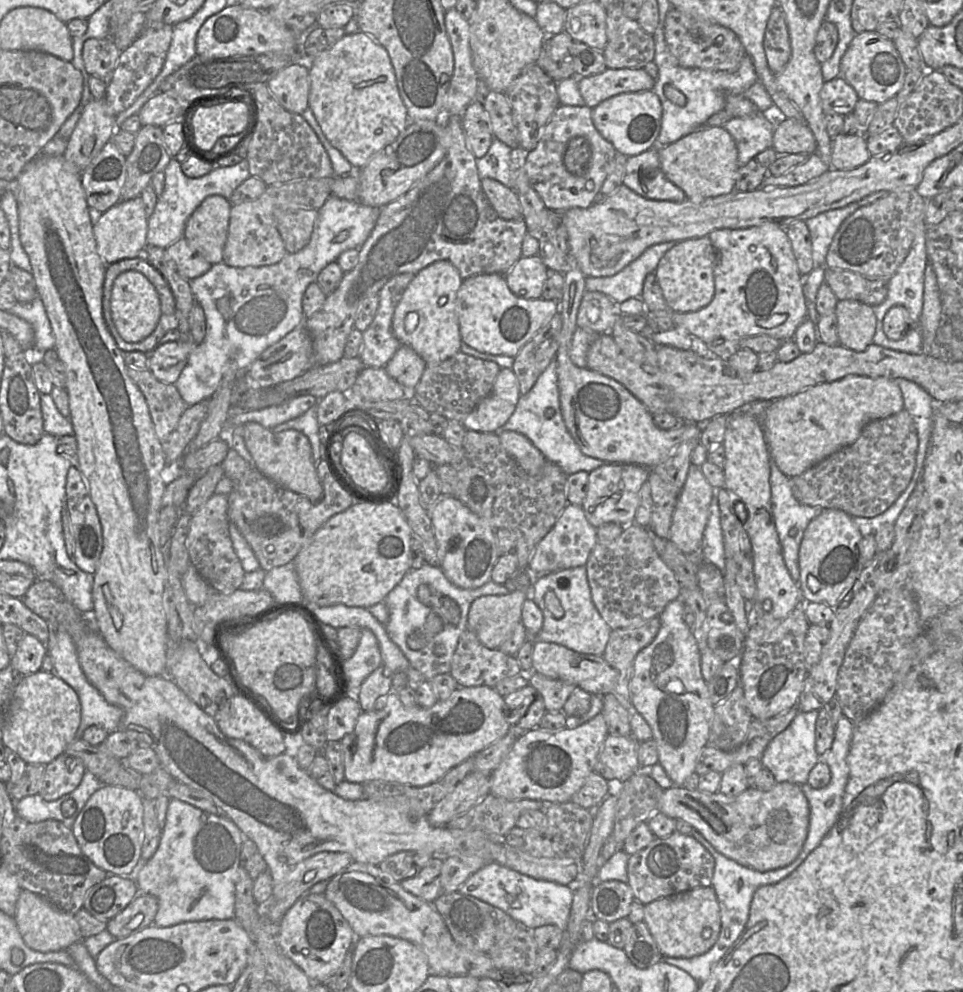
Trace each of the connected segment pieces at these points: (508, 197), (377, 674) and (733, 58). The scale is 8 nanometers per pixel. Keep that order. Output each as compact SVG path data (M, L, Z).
M492 178L481 179L481 187L499 217L505 220L521 217L521 206L514 189Z
M381 665L375 669L357 690L357 701L362 711L380 710L391 692L392 678Z
M672 7L665 20L665 40L677 64L685 68L734 70L746 55L745 48L730 28Z

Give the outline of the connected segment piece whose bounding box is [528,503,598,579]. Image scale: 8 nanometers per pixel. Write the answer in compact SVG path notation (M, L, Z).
M568 503L551 530L537 544L530 558L528 568L534 579L550 572L585 565L598 542L596 529L586 519L582 506Z

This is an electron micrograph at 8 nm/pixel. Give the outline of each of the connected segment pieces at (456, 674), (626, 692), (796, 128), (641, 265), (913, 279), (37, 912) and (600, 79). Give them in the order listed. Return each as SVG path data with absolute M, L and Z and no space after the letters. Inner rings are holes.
M468 629L461 633L450 670L459 687L494 688L500 681L518 676L520 672L516 655L485 647Z
M656 616L637 627L611 630L603 658L618 673L613 693L623 706L629 709L631 709L630 682L633 677L634 659L641 649L654 640L660 625L660 618Z
M786 118L776 123L771 147L778 155L816 152L816 140L802 119Z
M663 242L648 247L638 258L612 276L586 277L585 291L601 292L616 304L630 298L641 298L646 276L654 273L660 258L676 242Z
M920 221L917 223L915 238L907 257L905 258L903 263L896 269L894 274L891 275L888 279L888 291L886 298L879 305L871 306L877 319L876 330L872 339L872 344L876 344L891 350L910 353L909 347L907 347L907 345L909 345L909 342L906 342L905 340L903 340L903 338L899 340L889 339L883 332L882 322L885 314L891 307L901 305L908 310L910 317L914 322L914 327L918 325L923 307L924 278L927 263L928 258L926 251L926 225L923 221Z
M22 890L19 895L14 920L25 944L39 952L66 950L70 945L83 941L80 926L74 915L28 890Z
M607 68L602 73L578 78L579 92L590 108L620 93L652 90L654 84L655 79L643 68Z

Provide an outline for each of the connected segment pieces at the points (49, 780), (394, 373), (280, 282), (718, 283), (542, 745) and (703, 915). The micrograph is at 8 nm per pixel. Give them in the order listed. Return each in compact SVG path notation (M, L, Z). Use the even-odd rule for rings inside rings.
M62 753L45 765L39 795L46 801L57 800L74 791L85 772L86 768L80 758Z
M400 345L391 360L385 366L389 376L407 390L413 390L418 384L426 362L412 348Z
M330 195L318 210L309 243L299 252L287 253L278 263L260 267L232 267L224 262L213 264L205 274L191 280L190 286L195 301L205 312L206 335L202 343L194 344L188 363L174 384L184 402L193 406L208 401L218 389L231 364L235 364L241 371L246 371L268 347L302 326L307 319L303 312L302 299L308 285L317 281L322 269L336 261L341 253L353 248L360 249L372 232L379 214L380 208Z
M762 223L740 229L717 229L708 235L716 247L715 293L711 302L694 312L645 312L648 328L667 331L683 327L702 345L716 339L738 344L742 339L767 335L782 342L792 340L797 327L807 318L803 279L785 227Z
M602 713L574 729L566 727L560 731L543 731L534 728L521 733L500 765L490 774L490 794L506 800L570 802L586 778L594 772L607 736Z
M712 886L657 899L644 906L644 922L665 957L692 958L709 951L720 929L720 907Z

